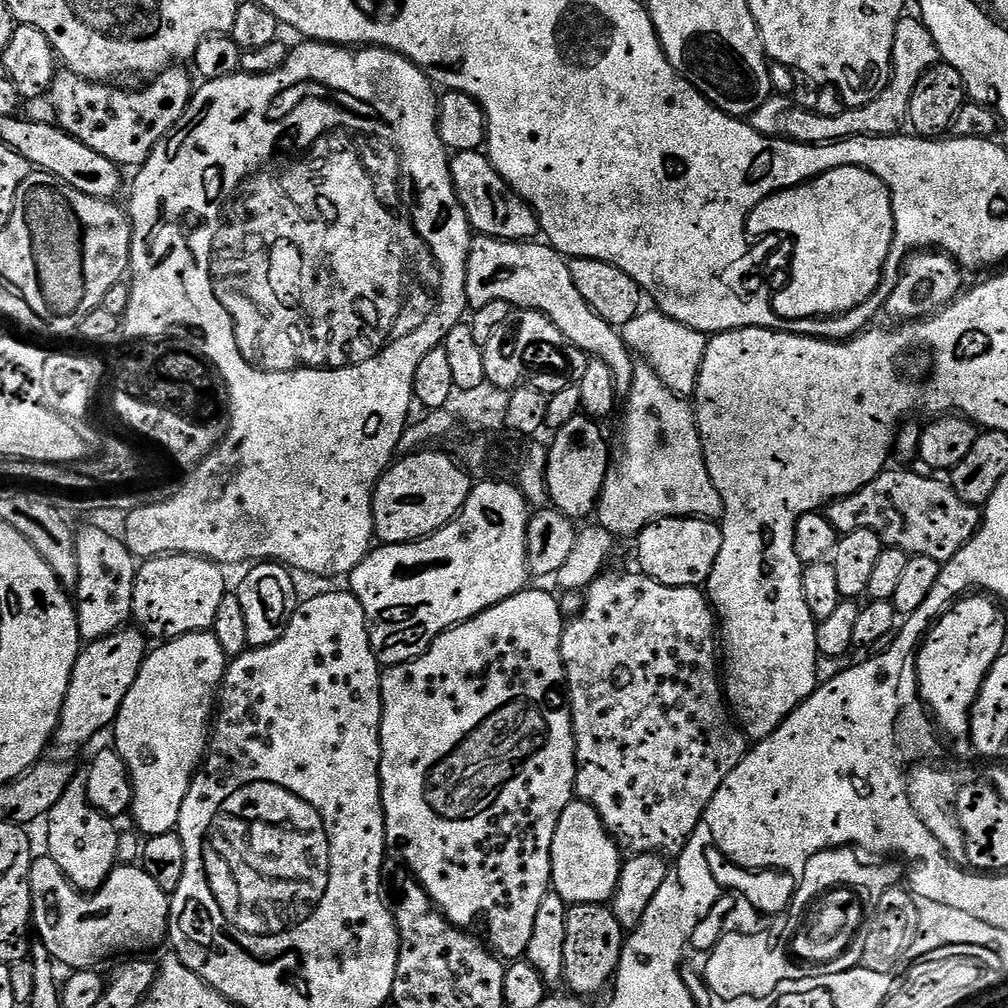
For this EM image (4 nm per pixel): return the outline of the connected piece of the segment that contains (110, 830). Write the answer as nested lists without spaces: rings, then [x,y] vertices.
[[[87,771],[75,773],[66,786],[66,794],[54,802],[48,811],[48,848],[46,854],[58,862],[58,870],[80,892],[91,894],[100,891],[100,888],[110,878],[112,871],[118,867],[118,842],[121,833],[116,832],[113,817],[103,816],[97,808],[93,808],[86,794]]]

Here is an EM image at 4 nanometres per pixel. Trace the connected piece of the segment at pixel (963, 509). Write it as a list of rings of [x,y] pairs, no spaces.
[[[885,470],[869,484],[862,486],[862,490],[827,505],[828,522],[830,526],[834,526],[837,534],[854,530],[874,530],[874,534],[878,534],[880,541],[889,548],[901,548],[903,552],[914,556],[947,562],[954,558],[954,554],[958,554],[958,550],[962,550],[962,546],[966,546],[966,542],[970,542],[972,535],[980,529],[982,512],[977,505],[962,502],[962,498],[958,498],[951,486],[940,481],[943,479],[928,476],[919,476],[916,472]]]

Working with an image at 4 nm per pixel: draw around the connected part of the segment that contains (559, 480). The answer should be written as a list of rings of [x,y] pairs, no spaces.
[[[583,414],[570,418],[566,426],[555,429],[556,436],[548,448],[548,465],[544,471],[544,483],[546,496],[551,507],[561,512],[573,522],[580,522],[583,516],[591,517],[595,513],[596,505],[600,502],[600,495],[604,489],[604,479],[608,477],[610,465],[608,465],[608,444],[604,441],[604,432],[597,421]]]

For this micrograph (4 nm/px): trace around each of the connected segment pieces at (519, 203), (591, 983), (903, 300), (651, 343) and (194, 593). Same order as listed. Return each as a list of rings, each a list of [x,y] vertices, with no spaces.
[[[483,151],[457,152],[451,157],[452,181],[458,202],[466,210],[473,233],[492,236],[496,240],[532,242],[540,232],[536,211],[525,202],[498,174],[498,170]]]
[[[573,904],[566,918],[564,978],[571,995],[589,998],[613,983],[622,958],[626,929],[620,925],[608,904]]]
[[[916,250],[905,257],[901,264],[901,276],[896,280],[894,290],[884,307],[887,314],[896,322],[911,322],[935,315],[946,305],[951,304],[961,293],[963,271],[956,260],[948,253],[939,250]]]
[[[659,310],[641,311],[622,330],[621,336],[629,348],[645,360],[668,388],[683,397],[689,397],[696,391],[697,376],[700,373],[702,358],[708,338],[705,333],[690,326],[682,326],[674,318]]]
[[[156,556],[137,567],[131,619],[152,642],[167,642],[191,632],[207,632],[226,594],[221,565],[201,556]]]

